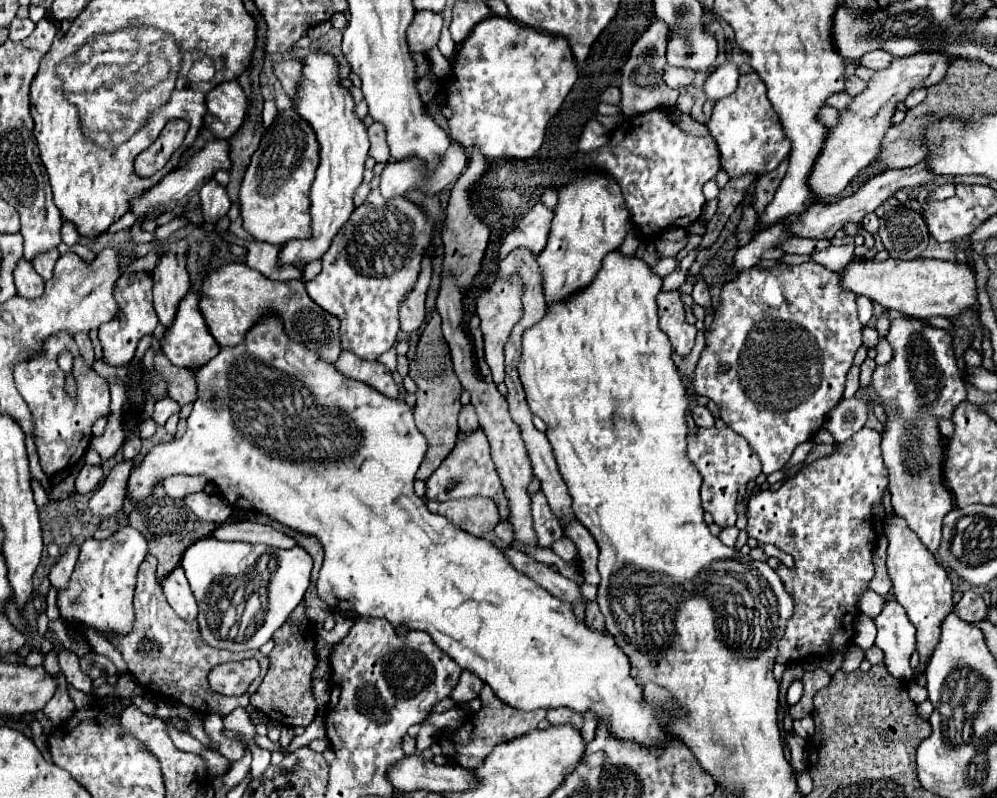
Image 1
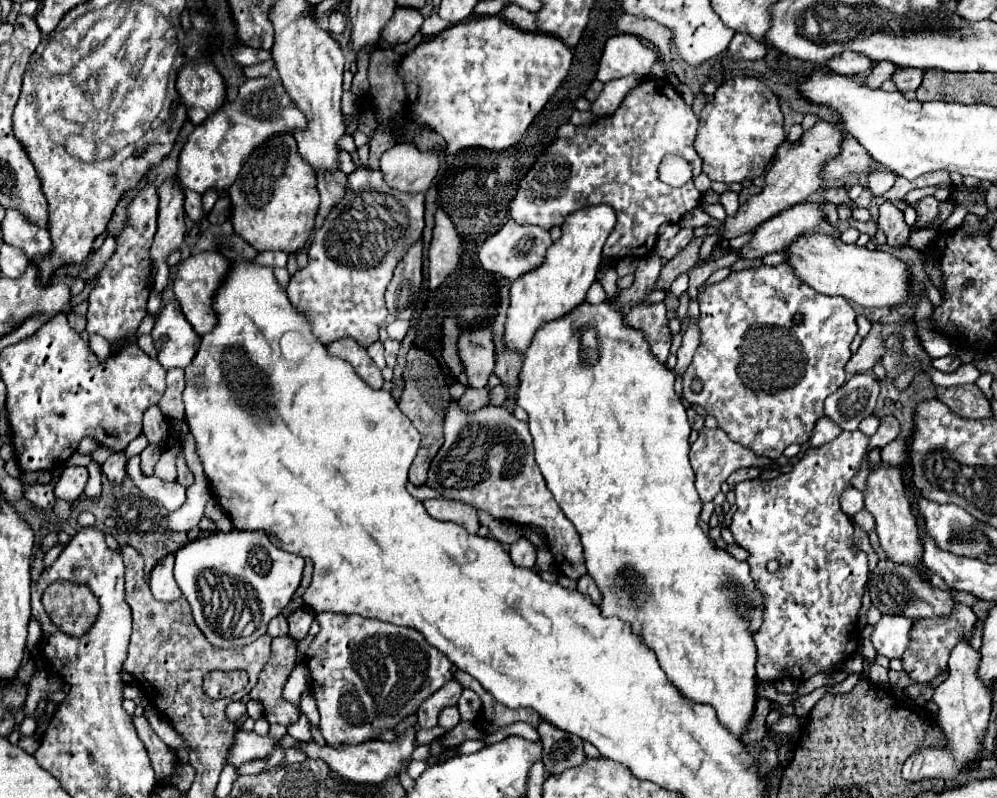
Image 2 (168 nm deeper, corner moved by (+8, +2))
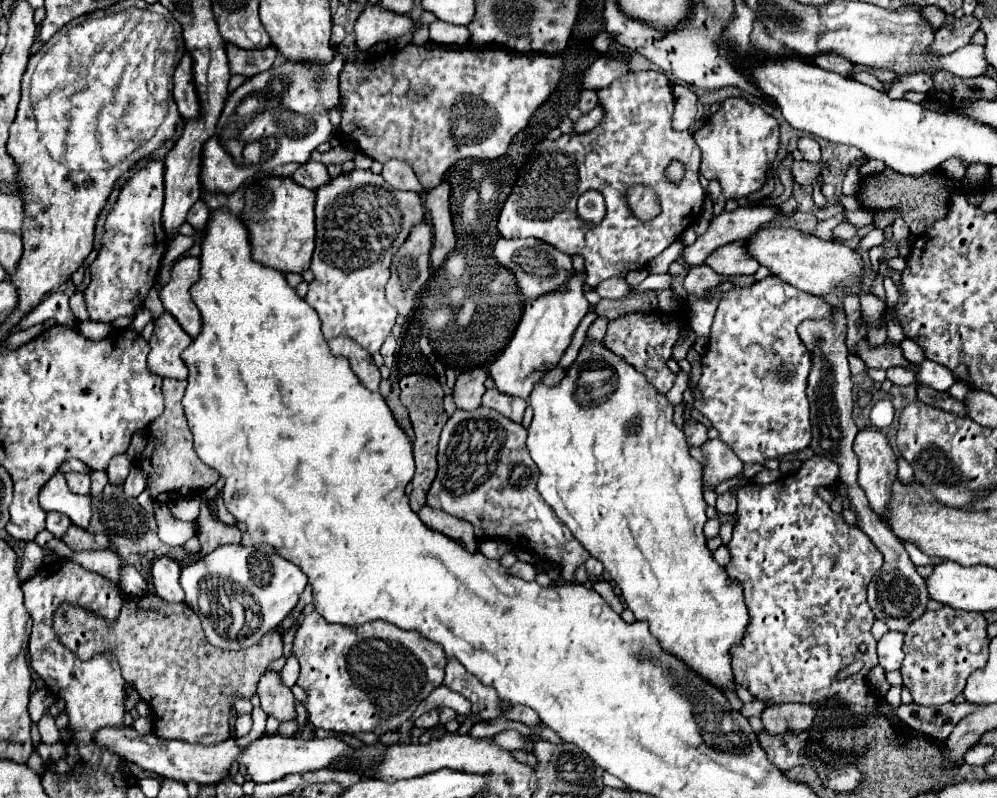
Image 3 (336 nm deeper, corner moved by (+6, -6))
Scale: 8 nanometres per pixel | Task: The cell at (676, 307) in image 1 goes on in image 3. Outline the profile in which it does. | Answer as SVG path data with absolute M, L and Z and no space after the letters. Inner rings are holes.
M661 310L651 314L635 312L635 314L619 316L607 324L603 346L613 354L621 356L625 362L629 362L637 372L645 374L649 384L655 386L659 394L667 394L675 382L675 374L667 368L667 360L671 358L671 350L683 330L685 330L685 324L677 314L669 314Z

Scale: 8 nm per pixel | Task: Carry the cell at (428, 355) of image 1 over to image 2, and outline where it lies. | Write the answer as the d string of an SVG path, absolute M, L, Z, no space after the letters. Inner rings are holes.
M413 346L409 350L403 378L405 378L405 388L403 388L403 394L399 400L399 410L413 422L413 426L421 434L421 446L419 446L417 458L411 464L409 482L415 486L421 486L427 480L427 470L429 470L433 456L443 446L443 420L445 420L447 406L451 402L451 396L449 396L449 384L443 376L441 364L437 362L437 358L433 358L433 354L427 348Z

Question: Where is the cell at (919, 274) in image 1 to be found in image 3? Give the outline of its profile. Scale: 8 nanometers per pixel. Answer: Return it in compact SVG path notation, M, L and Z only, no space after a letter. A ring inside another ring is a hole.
M759 228L755 236L749 236L745 240L745 248L747 254L753 256L753 260L757 260L761 266L769 268L773 276L779 276L783 282L815 296L835 290L857 290L857 282L861 282L859 276L863 272L863 260L855 250L793 228Z

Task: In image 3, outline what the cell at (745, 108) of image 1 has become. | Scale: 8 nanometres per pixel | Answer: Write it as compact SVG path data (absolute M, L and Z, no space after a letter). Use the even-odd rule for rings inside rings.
M727 98L709 122L695 132L695 140L703 152L701 174L707 180L721 184L721 198L747 198L759 192L765 184L765 172L775 160L779 146L779 124L773 116L765 114L757 104L749 104L743 98Z

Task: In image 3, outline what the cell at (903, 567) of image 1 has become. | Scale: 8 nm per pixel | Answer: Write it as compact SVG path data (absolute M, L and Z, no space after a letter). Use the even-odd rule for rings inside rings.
M875 428L859 430L855 438L855 454L859 456L859 484L863 486L871 508L883 518L891 498L891 484L897 480L897 458L885 432Z

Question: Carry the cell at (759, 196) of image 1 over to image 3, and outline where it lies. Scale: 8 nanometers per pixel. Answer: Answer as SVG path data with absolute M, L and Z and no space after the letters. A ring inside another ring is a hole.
M753 206L753 208L737 208L735 212L721 212L715 216L705 234L697 236L691 246L685 246L681 258L687 266L703 264L705 258L729 242L745 240L755 230L759 230L765 222L777 216L775 206Z

